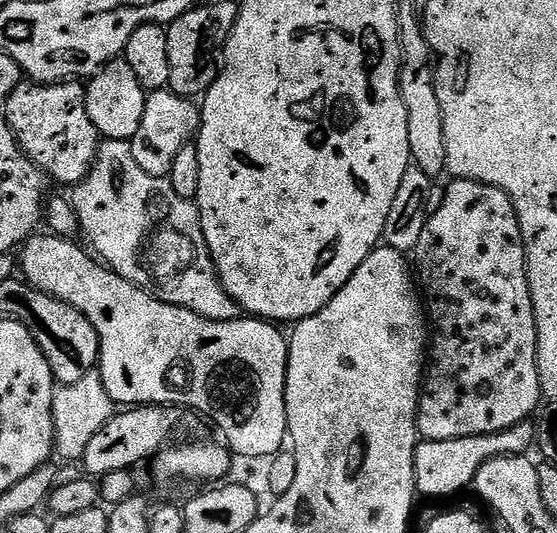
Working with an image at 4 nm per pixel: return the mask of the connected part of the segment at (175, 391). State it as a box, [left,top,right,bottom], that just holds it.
[17,234,289,461]

